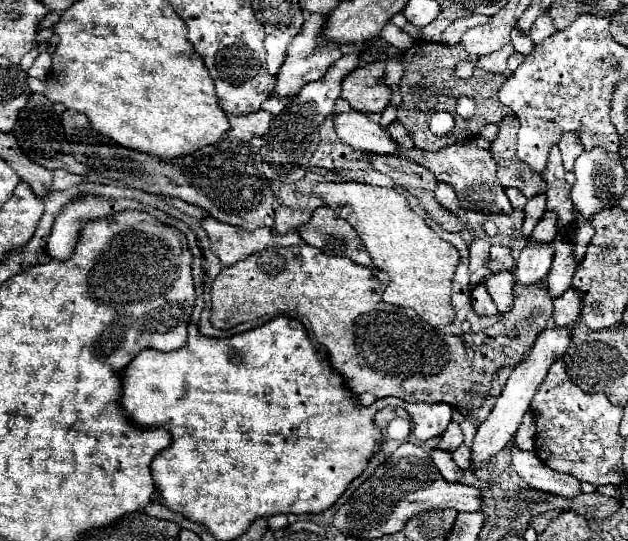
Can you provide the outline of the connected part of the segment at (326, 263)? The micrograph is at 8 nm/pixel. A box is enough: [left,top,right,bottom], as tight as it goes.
[210,246,554,410]

